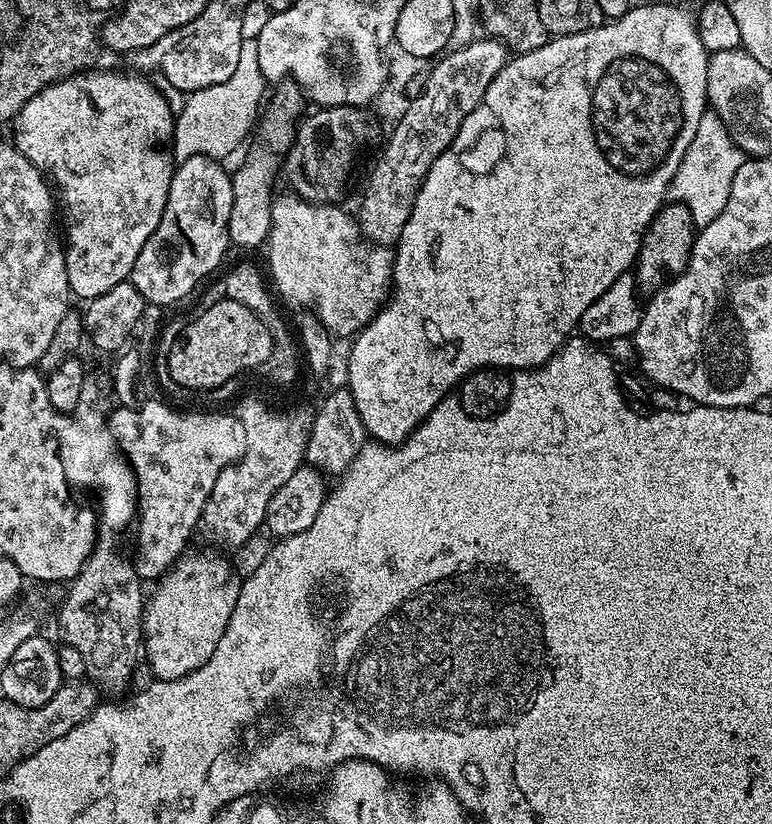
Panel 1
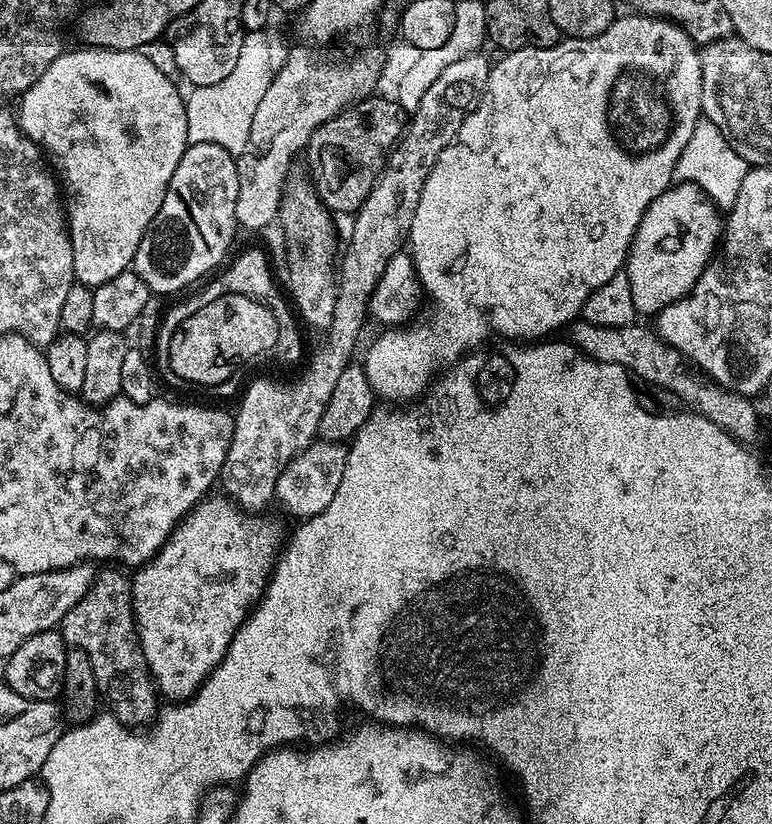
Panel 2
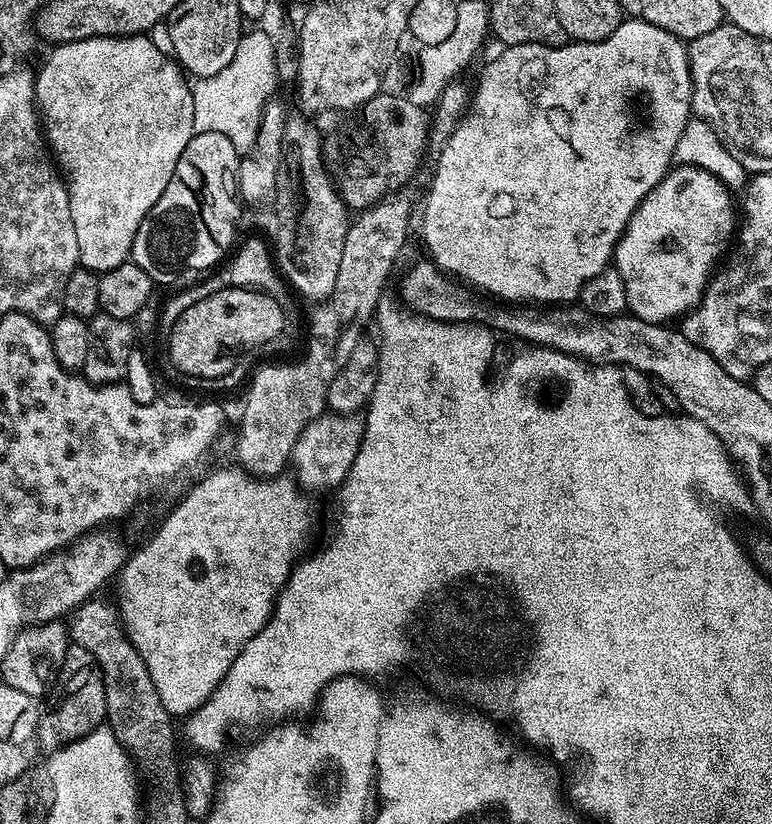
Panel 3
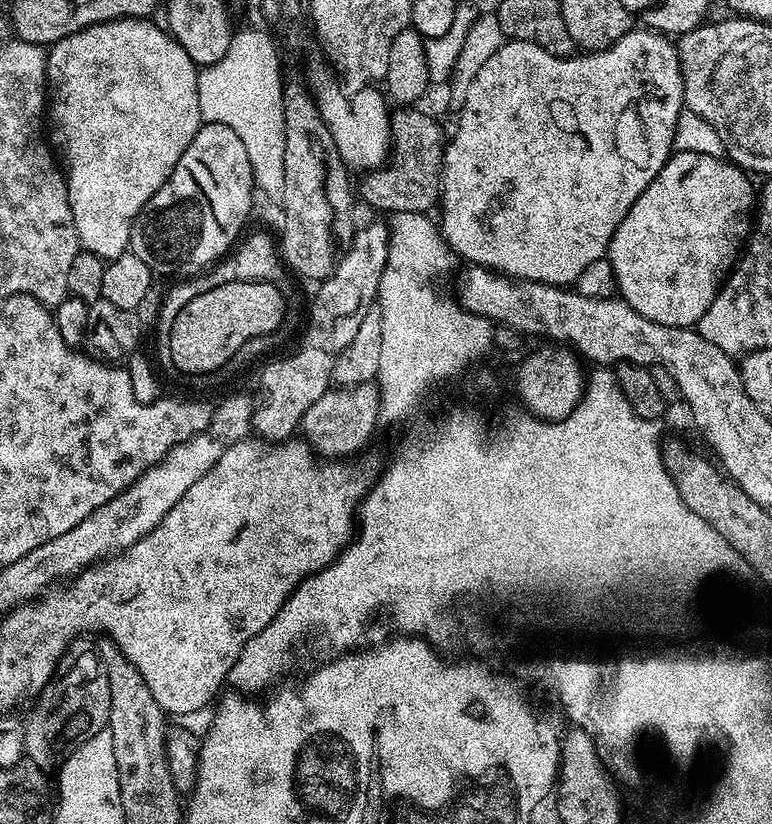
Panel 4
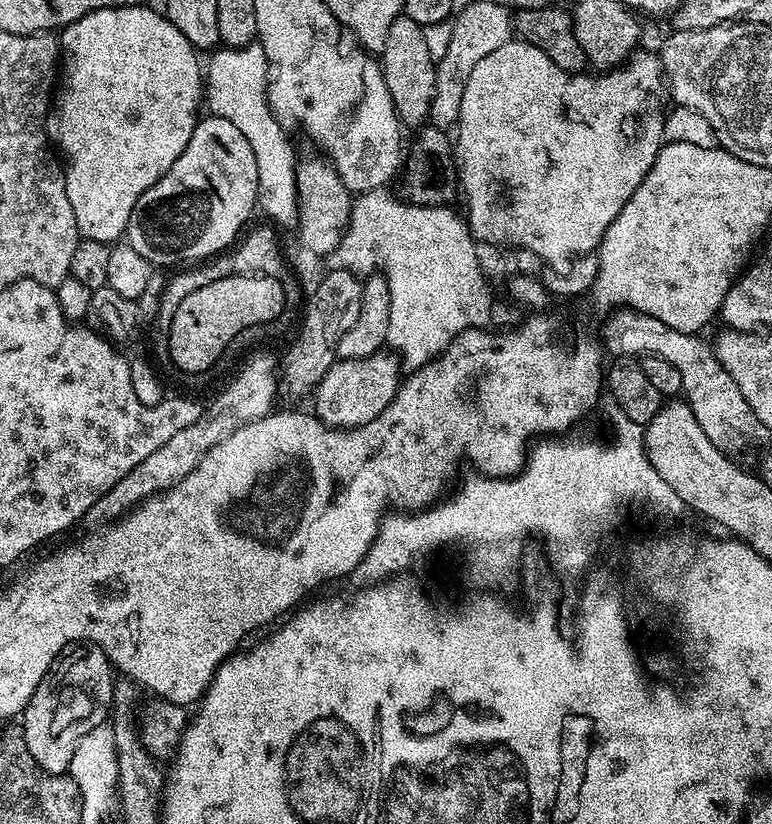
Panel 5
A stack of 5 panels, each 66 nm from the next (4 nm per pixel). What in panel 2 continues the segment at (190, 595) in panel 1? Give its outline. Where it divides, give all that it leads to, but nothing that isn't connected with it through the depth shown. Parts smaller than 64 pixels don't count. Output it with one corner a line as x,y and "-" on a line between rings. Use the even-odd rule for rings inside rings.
216,495
191,508
158,554
135,569
131,577
132,613
148,671
157,689
176,702
193,695
223,660
234,634
264,595
276,557
282,551
278,521
263,520
263,515
249,514
231,499

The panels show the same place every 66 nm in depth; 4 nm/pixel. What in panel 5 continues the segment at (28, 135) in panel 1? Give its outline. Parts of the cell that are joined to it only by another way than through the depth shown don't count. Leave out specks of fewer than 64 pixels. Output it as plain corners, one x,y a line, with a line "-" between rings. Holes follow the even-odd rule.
134,2
125,8
103,8
88,12
82,18
65,26
59,33
58,39
62,53
62,83
54,96
54,116
56,112
54,140
60,143
66,198
70,198
70,207
74,210
74,222
78,222
81,237
111,245
127,233
134,202
138,202
138,198
146,194
146,190
150,190
150,186
154,186
154,182
158,182
158,178
162,178
166,170
174,166
174,162
178,162
178,154
186,150
186,142
190,142
190,134
194,134
198,119
196,111
202,108
202,60
196,57
199,56
197,49
193,48
186,34
182,34
182,30
178,30
178,26
174,26
174,22
170,22
165,13
156,13
140,2

